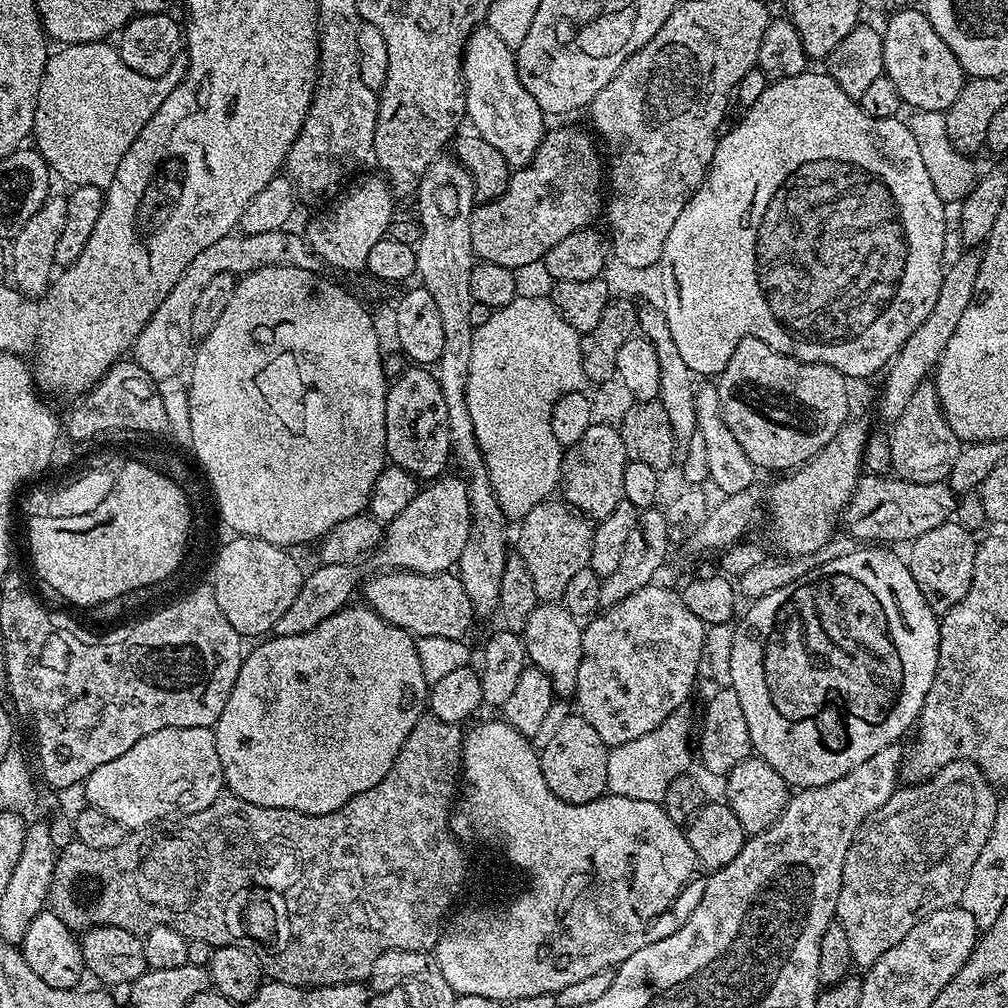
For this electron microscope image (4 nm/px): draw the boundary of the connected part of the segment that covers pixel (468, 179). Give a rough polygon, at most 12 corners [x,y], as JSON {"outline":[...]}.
{"outline":[[444,154],[415,193],[416,276],[442,313],[434,375],[468,482],[458,575],[477,617],[499,602],[510,524],[466,406],[472,176]]}

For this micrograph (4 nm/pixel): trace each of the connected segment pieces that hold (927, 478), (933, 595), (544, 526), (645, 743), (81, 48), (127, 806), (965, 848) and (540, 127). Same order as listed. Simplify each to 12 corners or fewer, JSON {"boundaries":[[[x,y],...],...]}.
{"boundaries":[[[935,383],[914,390],[890,431],[890,468],[947,481],[962,447]],[[955,522],[911,541],[910,574],[933,612],[966,598],[977,537]],[[560,498],[522,517],[514,548],[540,602],[590,562],[593,525]],[[677,707],[611,749],[608,792],[661,803],[689,771],[694,720]],[[108,42],[48,57],[36,151],[68,186],[114,182],[184,77]],[[163,728],[95,768],[85,801],[126,830],[225,788],[212,728]],[[973,760],[858,830],[836,920],[871,968],[959,905],[994,826]],[[473,28],[466,116],[513,169],[534,158],[546,113],[513,45]]]}

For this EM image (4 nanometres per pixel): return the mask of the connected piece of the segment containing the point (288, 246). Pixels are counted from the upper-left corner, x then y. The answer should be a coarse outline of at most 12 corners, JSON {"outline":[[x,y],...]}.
{"outline":[[293,230],[218,238],[174,282],[138,334],[156,381],[187,365],[194,306],[213,278],[259,268],[317,271]]}

